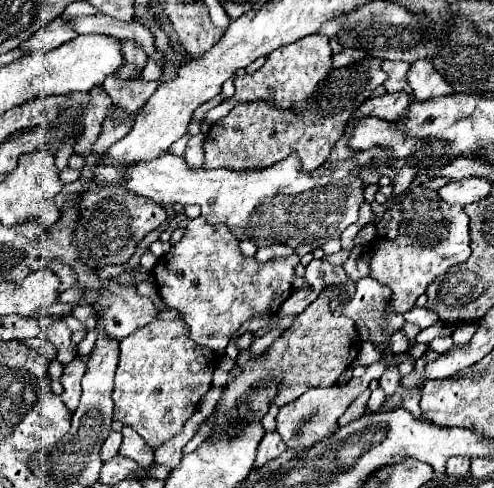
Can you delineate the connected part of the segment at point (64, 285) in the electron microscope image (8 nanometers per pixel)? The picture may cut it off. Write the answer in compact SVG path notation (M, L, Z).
M52 261L49 267L61 280L59 293L62 293L75 285L76 276L73 269L67 265L61 264L60 261Z

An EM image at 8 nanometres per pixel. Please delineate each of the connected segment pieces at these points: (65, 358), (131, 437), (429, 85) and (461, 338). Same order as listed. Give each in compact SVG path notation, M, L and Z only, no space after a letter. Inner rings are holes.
M58 317L52 325L48 325L48 329L44 331L48 341L58 349L58 361L60 363L70 363L74 359L74 351L72 351L72 341L70 341L70 335L72 331L68 329L64 317Z
M124 427L122 435L124 441L120 447L120 455L134 459L140 467L150 467L154 463L154 451L144 443L144 439L132 427Z
M422 59L412 63L410 71L408 71L408 85L412 87L412 97L416 101L424 101L424 99L434 99L434 97L442 97L442 95L452 95L454 89L446 83L446 79L434 69L430 59Z
M462 323L458 329L456 329L456 337L452 339L454 347L460 347L460 345L468 345L472 335L476 333L476 323Z

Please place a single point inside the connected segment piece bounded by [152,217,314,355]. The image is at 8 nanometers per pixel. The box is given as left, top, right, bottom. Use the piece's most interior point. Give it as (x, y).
(222, 289)

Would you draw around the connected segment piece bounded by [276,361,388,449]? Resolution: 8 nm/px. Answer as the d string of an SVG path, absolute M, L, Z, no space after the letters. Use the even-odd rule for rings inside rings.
M376 361L372 365L366 367L366 373L360 379L350 379L350 383L342 385L342 387L318 387L318 389L308 389L304 395L300 395L296 401L280 407L280 413L276 417L276 431L282 435L284 443L290 449L308 449L314 443L324 441L326 437L330 437L332 427L336 425L338 417L348 409L348 405L362 393L368 389L372 379L380 379L380 375L386 371L388 363L384 361Z

